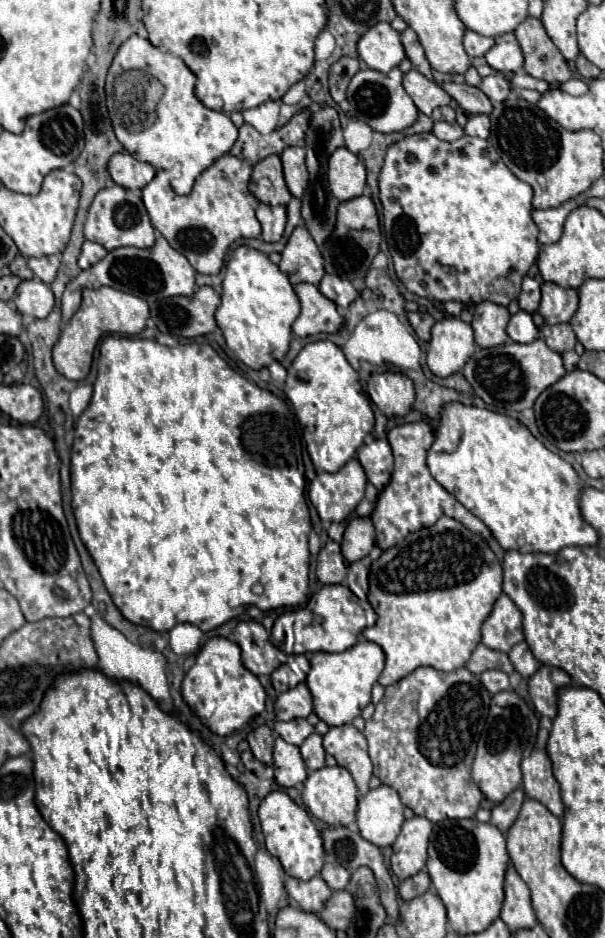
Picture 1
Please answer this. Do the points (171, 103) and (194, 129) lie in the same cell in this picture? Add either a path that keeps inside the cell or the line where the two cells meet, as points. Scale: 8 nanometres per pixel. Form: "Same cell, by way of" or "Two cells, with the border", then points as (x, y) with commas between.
Same cell, by way of (183, 115)

